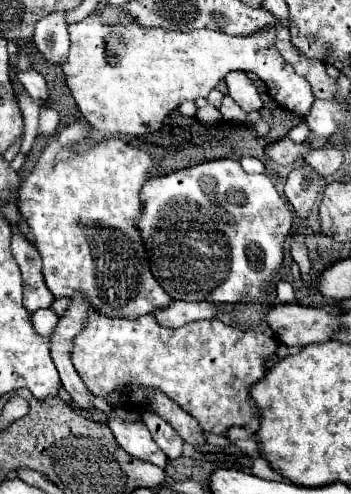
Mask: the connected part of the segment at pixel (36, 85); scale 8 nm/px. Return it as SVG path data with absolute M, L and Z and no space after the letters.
M30 69L19 72L17 78L36 104L44 104L48 100L48 84L42 74Z

